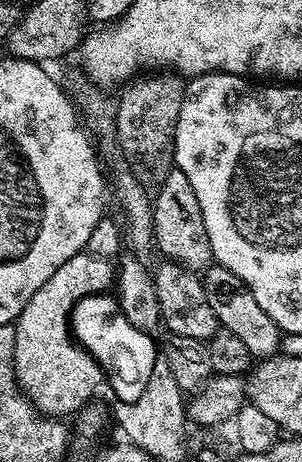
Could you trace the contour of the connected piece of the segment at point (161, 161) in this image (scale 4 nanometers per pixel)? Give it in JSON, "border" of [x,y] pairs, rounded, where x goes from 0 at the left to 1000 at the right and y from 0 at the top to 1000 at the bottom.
{"border":[[[566,152],[450,162],[397,197],[407,201],[374,242],[391,327],[421,346],[454,390],[490,411],[523,411],[560,368],[583,361],[579,275],[586,255],[599,255],[609,197],[609,167]]]}

